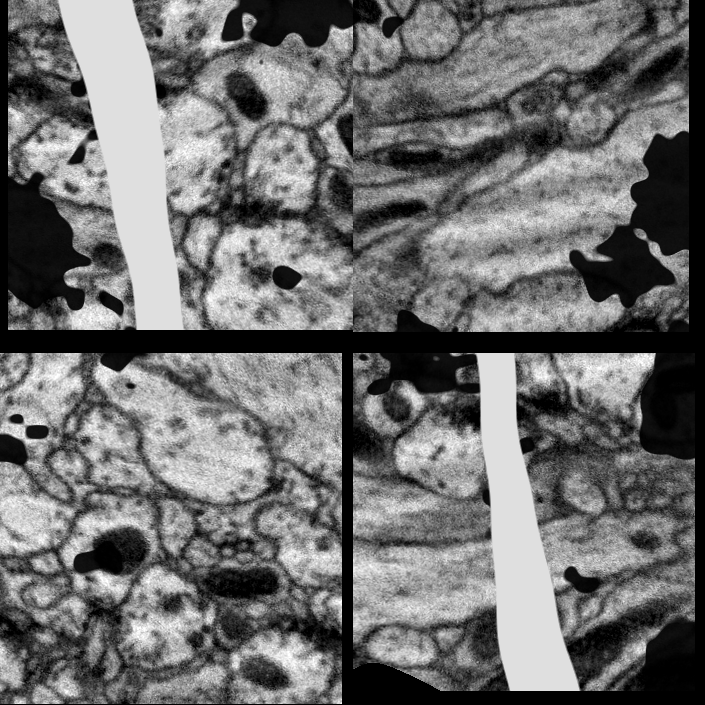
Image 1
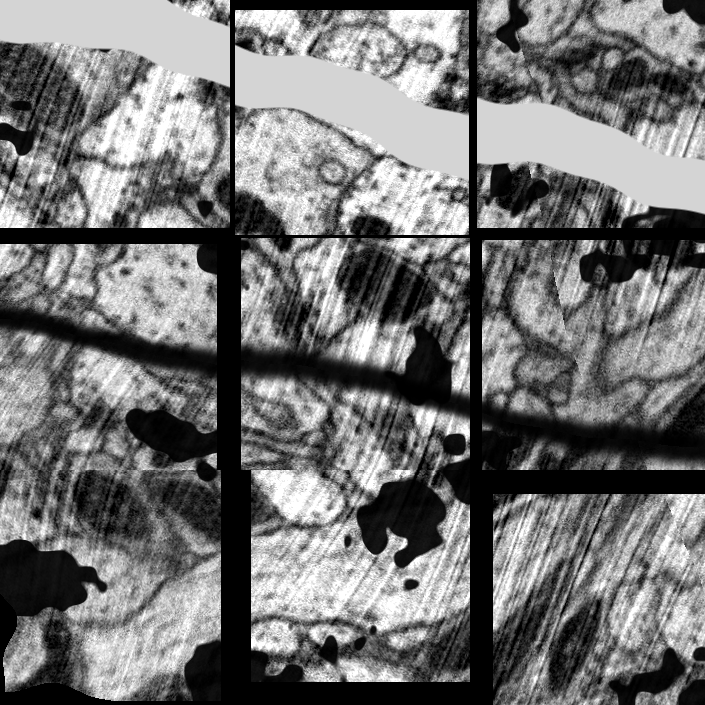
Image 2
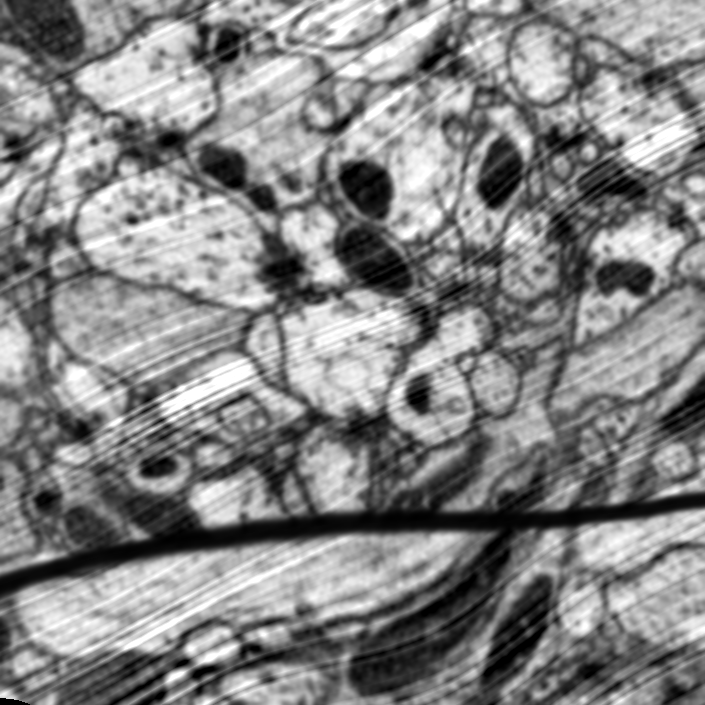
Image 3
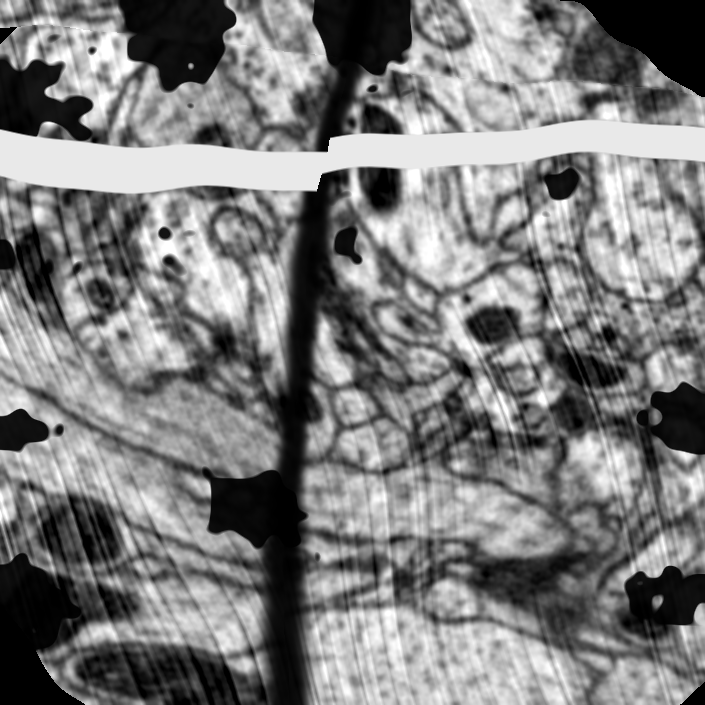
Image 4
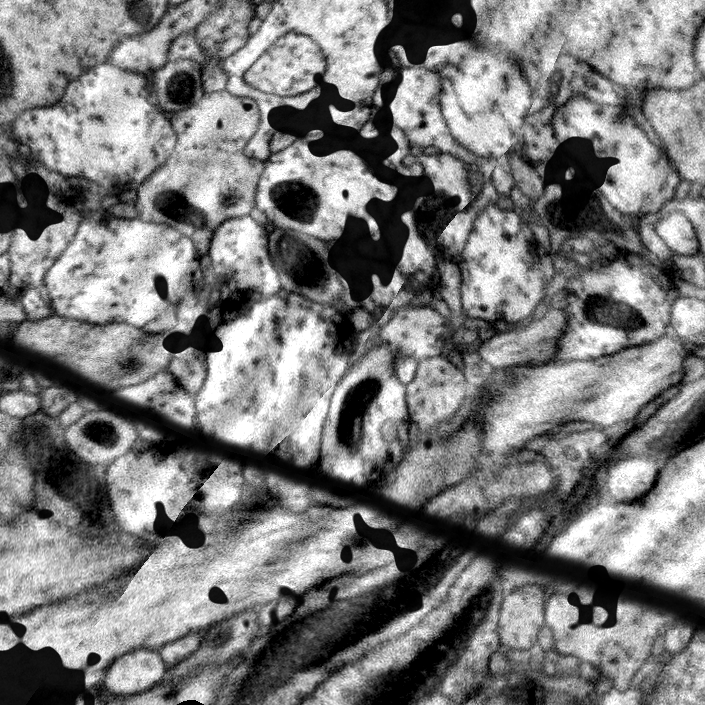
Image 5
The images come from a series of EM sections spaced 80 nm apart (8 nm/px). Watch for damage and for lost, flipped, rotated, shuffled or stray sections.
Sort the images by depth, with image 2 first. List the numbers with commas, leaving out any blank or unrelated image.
2, 3, 5, 1, 4

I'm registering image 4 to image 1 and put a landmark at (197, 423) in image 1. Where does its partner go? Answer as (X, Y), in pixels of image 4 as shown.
(645, 220)

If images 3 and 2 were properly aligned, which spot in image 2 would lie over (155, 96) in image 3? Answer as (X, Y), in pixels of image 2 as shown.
(162, 143)

